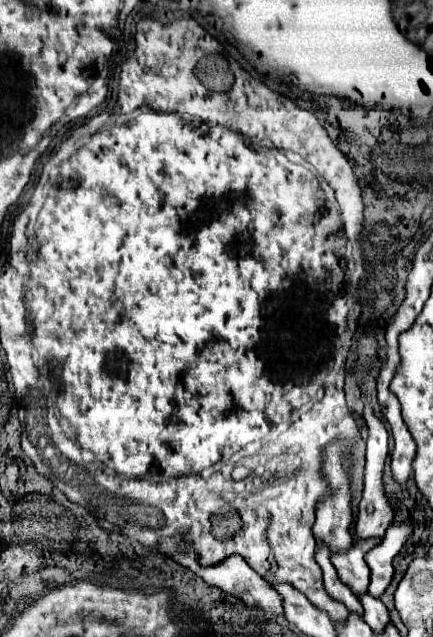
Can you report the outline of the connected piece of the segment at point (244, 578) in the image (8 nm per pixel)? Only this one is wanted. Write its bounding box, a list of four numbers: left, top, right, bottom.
[183,546,283,614]

